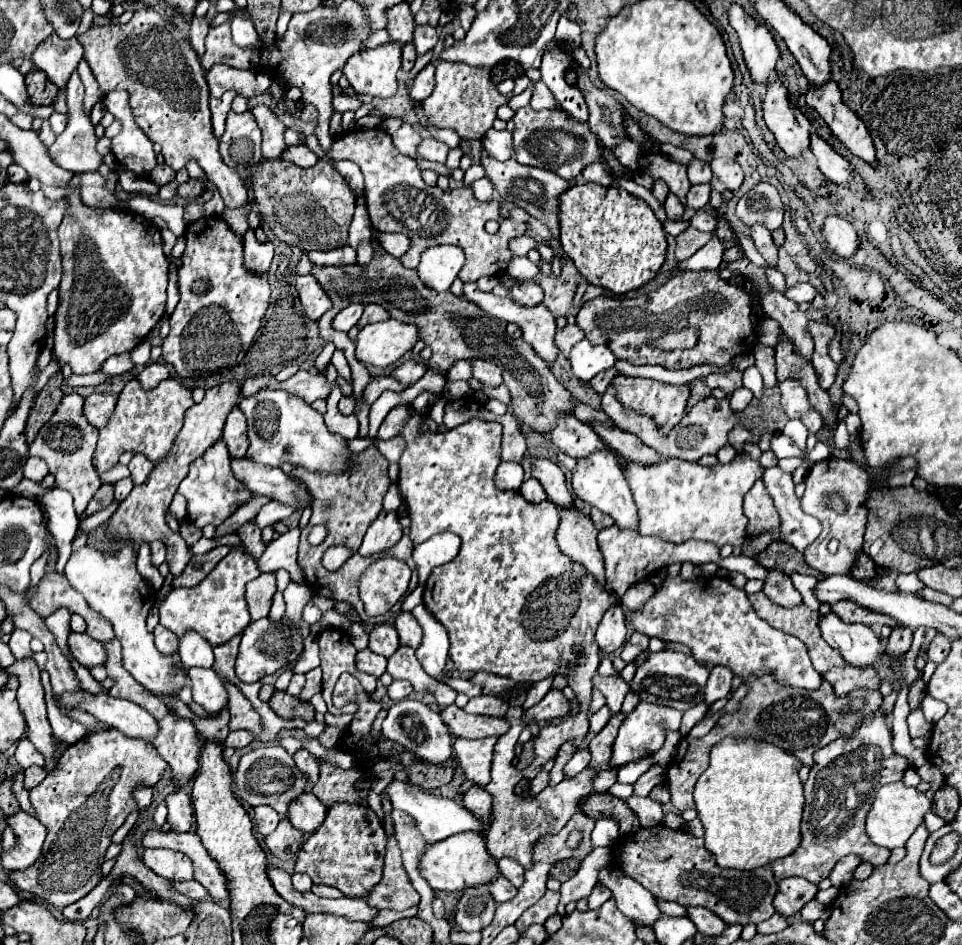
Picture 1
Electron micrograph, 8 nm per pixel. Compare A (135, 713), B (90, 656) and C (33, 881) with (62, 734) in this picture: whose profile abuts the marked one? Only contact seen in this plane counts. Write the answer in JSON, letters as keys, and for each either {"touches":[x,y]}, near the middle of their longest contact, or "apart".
{"A":{"touches":[55,702]},"B":"apart","C":{"touches":[78,740]}}

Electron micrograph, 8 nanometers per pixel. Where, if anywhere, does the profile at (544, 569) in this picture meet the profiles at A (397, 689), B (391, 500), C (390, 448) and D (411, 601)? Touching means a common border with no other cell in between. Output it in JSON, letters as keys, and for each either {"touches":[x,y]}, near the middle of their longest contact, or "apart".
{"A":"apart","B":{"touches":[399,491]},"C":{"touches":[403,449]},"D":{"touches":[423,595]}}

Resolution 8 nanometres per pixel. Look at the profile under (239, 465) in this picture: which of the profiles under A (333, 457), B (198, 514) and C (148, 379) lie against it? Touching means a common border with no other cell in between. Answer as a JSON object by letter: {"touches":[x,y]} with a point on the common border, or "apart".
{"A":{"touches":[262,463]},"B":{"touches":[238,480]},"C":"apart"}

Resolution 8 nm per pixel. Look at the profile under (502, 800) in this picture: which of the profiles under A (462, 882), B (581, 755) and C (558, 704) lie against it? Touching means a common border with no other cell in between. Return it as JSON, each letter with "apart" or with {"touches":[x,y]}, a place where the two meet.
{"A":{"touches":[487,850]},"B":{"touches":[577,773]},"C":{"touches":[521,718]}}

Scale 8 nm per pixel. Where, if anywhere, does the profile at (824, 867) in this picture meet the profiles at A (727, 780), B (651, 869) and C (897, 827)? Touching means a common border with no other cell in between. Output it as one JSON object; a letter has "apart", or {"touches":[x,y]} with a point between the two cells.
{"A":{"touches":[799,828]},"B":{"touches":[773,873]},"C":{"touches":[867,815]}}

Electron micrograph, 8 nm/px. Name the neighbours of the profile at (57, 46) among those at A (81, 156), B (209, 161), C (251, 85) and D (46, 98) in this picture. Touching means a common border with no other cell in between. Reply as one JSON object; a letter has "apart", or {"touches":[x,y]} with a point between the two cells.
{"A":{"touches":[70,77]},"B":{"touches":[81,45]},"C":"apart","D":{"touches":[47,77]}}

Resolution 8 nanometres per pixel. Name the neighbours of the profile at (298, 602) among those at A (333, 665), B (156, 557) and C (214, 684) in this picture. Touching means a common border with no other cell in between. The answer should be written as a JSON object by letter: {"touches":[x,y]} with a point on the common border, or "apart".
{"A":"apart","B":"apart","C":"apart"}

